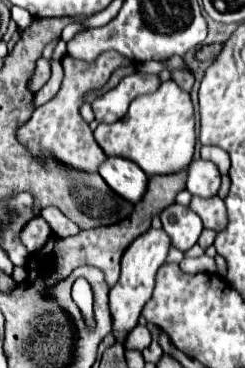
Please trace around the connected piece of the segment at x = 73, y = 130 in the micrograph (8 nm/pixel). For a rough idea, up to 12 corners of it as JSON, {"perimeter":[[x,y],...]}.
{"perimeter":[[117,51],[95,63],[65,57],[61,91],[17,137],[35,157],[97,171],[107,159],[81,117],[83,95],[131,65]]}

